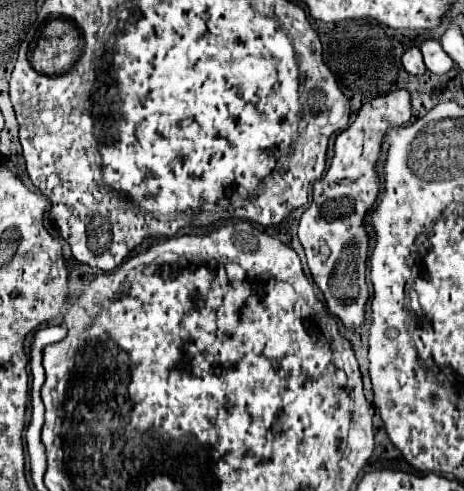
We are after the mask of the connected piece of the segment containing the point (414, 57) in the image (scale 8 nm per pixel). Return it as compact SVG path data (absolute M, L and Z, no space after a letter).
M409 47L409 49L403 53L401 63L403 63L405 71L415 73L415 75L419 75L419 73L425 71L425 63L423 63L423 57L421 57L419 47Z

